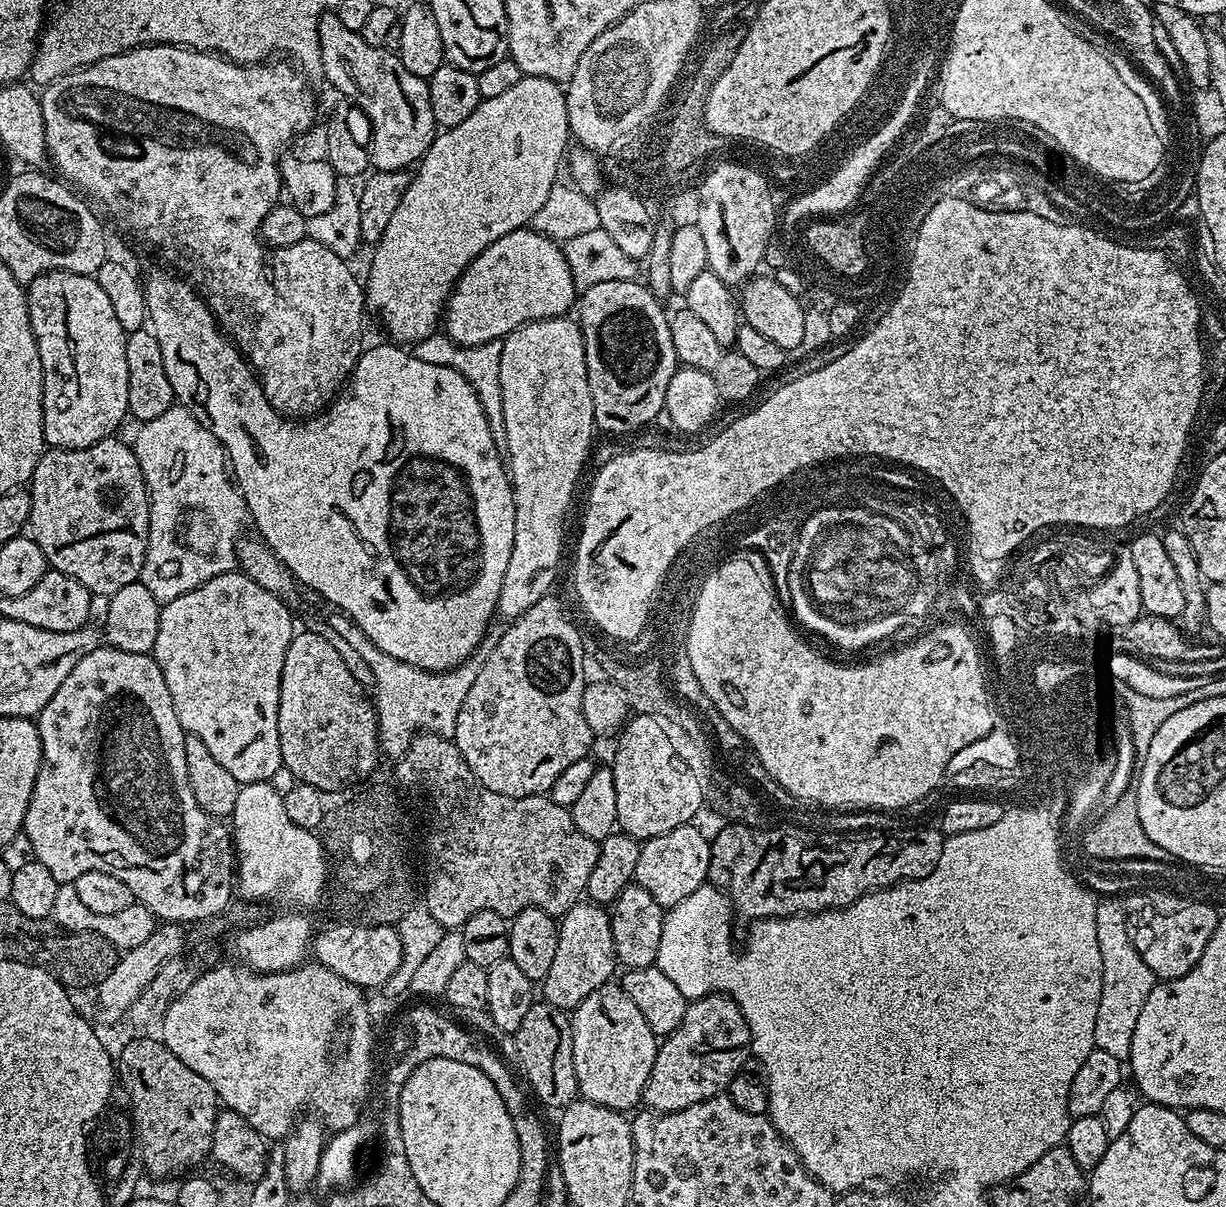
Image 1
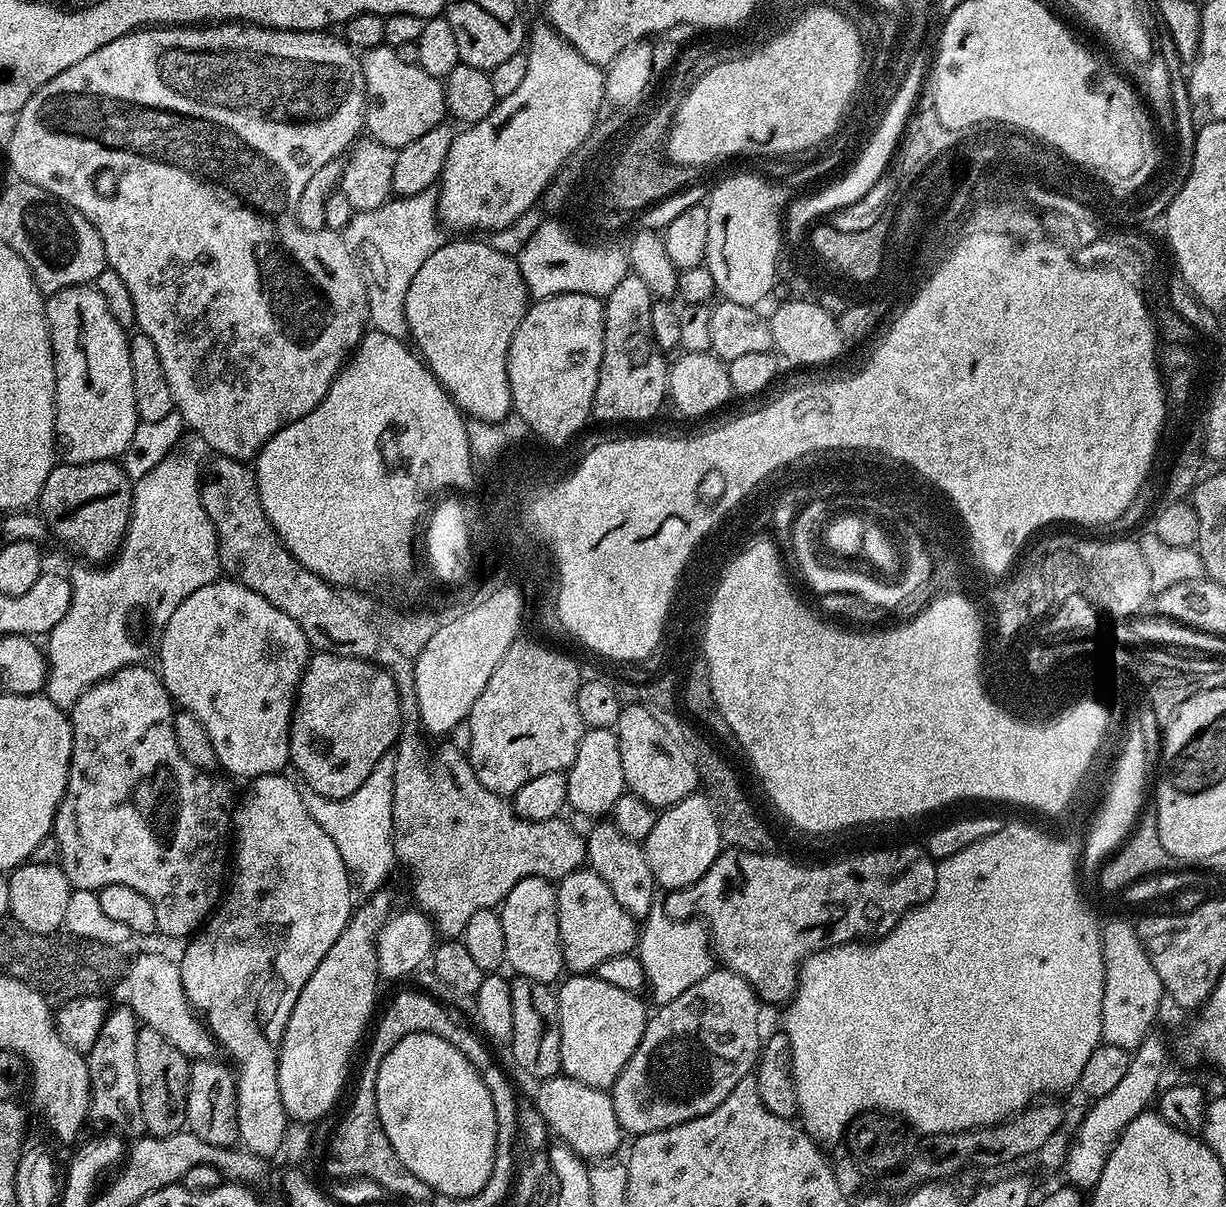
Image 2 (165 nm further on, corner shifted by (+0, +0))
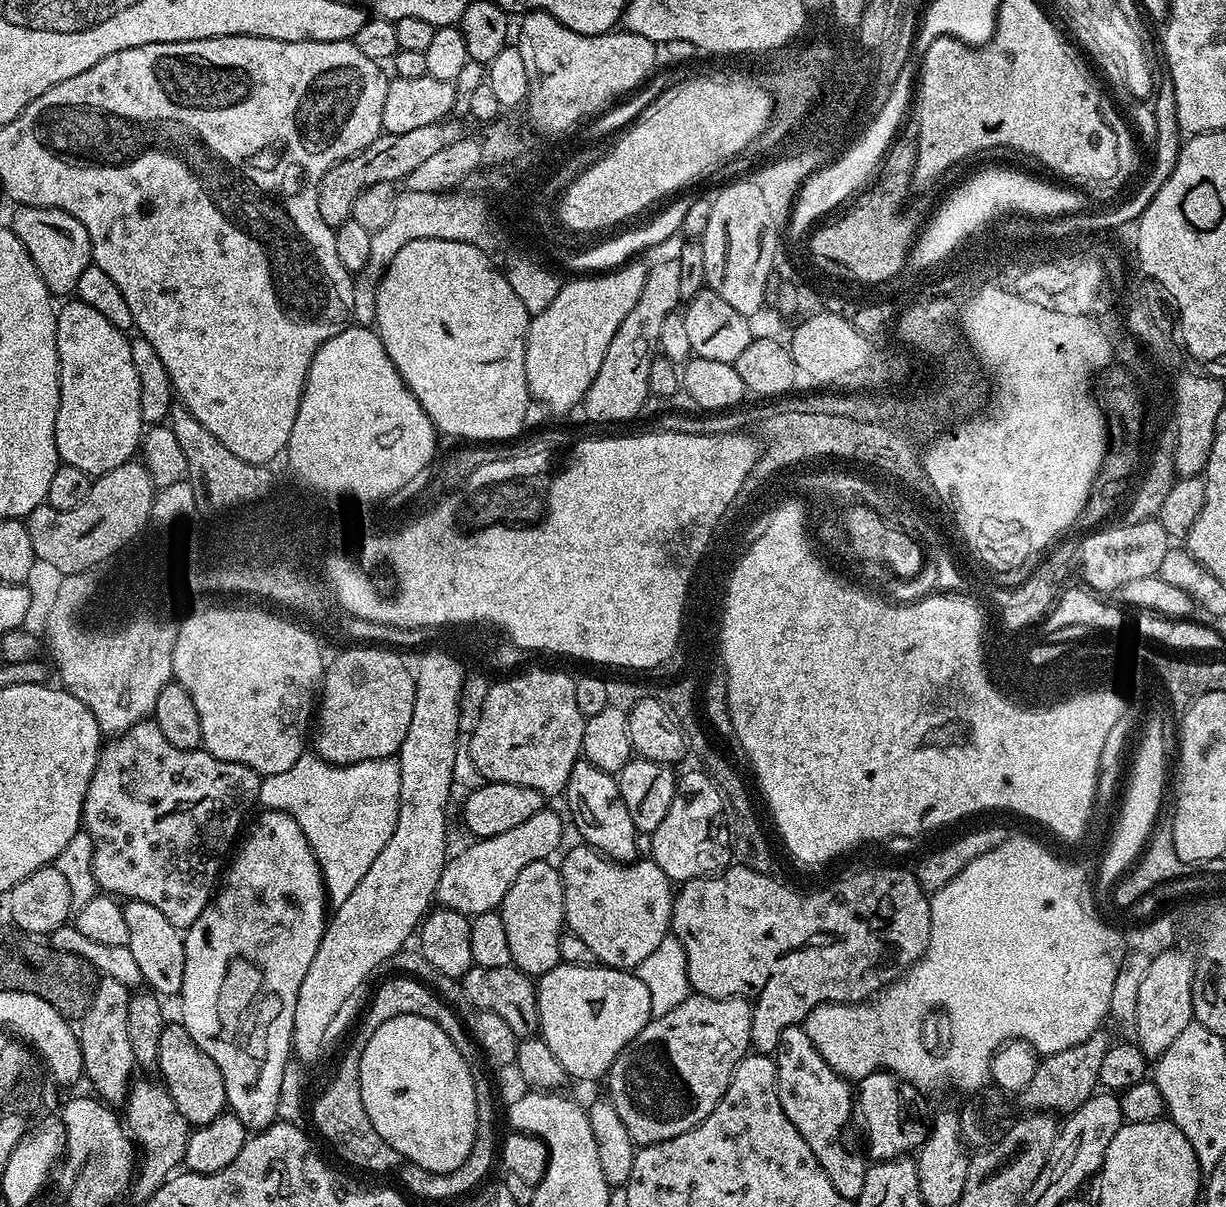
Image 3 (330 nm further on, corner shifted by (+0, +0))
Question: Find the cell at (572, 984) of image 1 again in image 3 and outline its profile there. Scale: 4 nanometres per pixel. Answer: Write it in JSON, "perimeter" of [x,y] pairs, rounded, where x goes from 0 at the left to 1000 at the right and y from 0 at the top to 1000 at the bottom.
{"perimeter":[[[472,702],[465,703],[461,708],[460,713],[456,713],[455,716],[458,734],[460,735],[460,765],[462,771],[467,772],[471,777],[475,777],[475,780],[478,780],[478,784],[481,784],[481,787],[485,787],[486,795],[490,800],[497,802],[518,804],[524,797],[524,794],[528,794],[536,785],[537,780],[540,780],[540,777],[543,777],[546,774],[548,767],[548,743],[550,742],[549,730],[546,729],[543,724],[540,724],[540,721],[537,721],[537,717],[530,711],[525,711],[525,713],[524,711],[520,711],[515,714],[507,714],[505,712],[487,706],[485,703]]]}

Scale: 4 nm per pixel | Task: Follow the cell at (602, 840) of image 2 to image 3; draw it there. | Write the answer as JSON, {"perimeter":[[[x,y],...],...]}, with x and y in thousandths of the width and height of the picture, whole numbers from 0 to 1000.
{"perimeter":[[[472,629],[465,638],[465,645],[462,654],[463,659],[463,673],[467,675],[467,683],[479,702],[485,703],[494,709],[505,711],[509,714],[520,712],[519,695],[520,690],[517,684],[517,678],[514,678],[514,671],[511,671],[511,664],[507,664],[507,655],[503,644],[498,640],[488,638],[478,629]]]}

